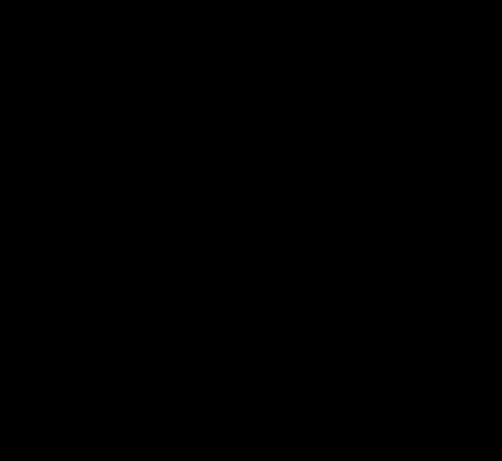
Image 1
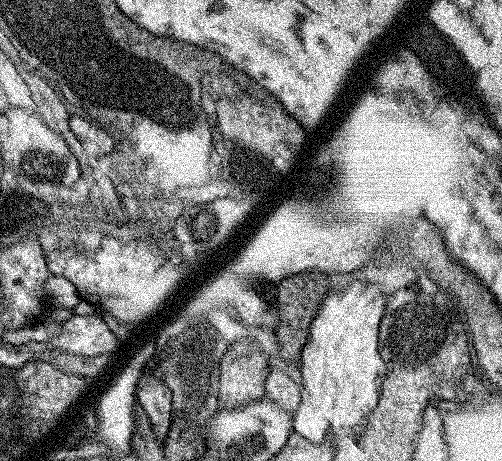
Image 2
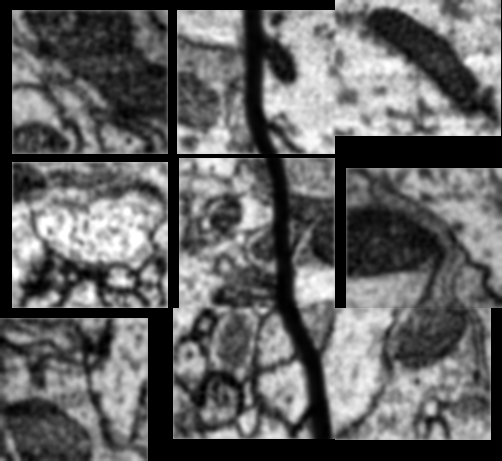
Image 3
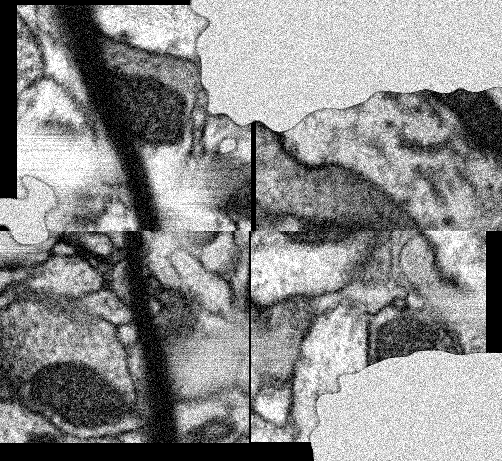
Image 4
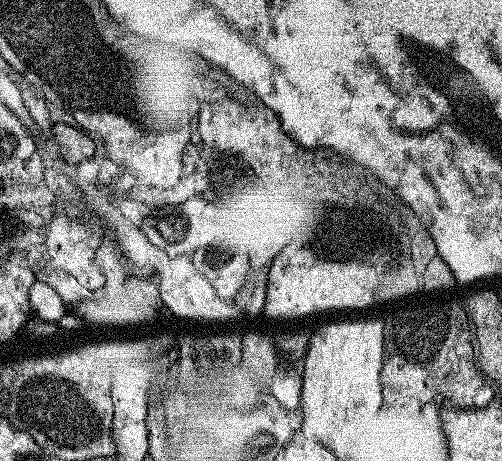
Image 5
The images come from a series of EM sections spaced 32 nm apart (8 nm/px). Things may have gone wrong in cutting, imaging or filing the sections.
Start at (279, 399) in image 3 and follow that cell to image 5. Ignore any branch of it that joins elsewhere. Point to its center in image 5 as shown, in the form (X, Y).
(240, 440)

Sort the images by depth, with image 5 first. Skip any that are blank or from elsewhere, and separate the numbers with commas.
5, 4, 2, 3

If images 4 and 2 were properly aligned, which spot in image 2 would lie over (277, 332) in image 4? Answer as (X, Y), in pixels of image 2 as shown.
(285, 312)

